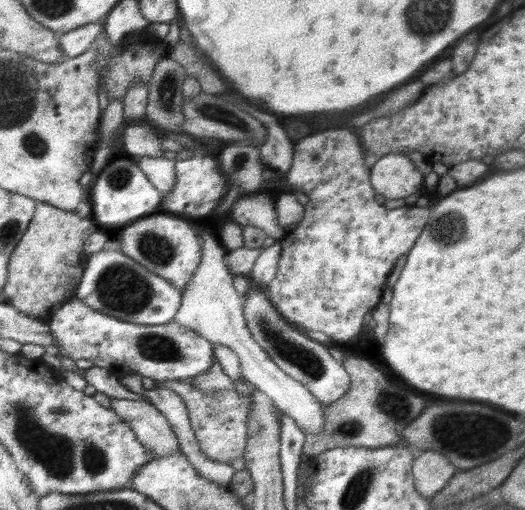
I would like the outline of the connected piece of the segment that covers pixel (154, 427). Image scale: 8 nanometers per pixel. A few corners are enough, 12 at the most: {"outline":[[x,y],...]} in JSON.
{"outline":[[112,398],[114,410],[152,450],[180,450],[166,417],[146,401]]}

